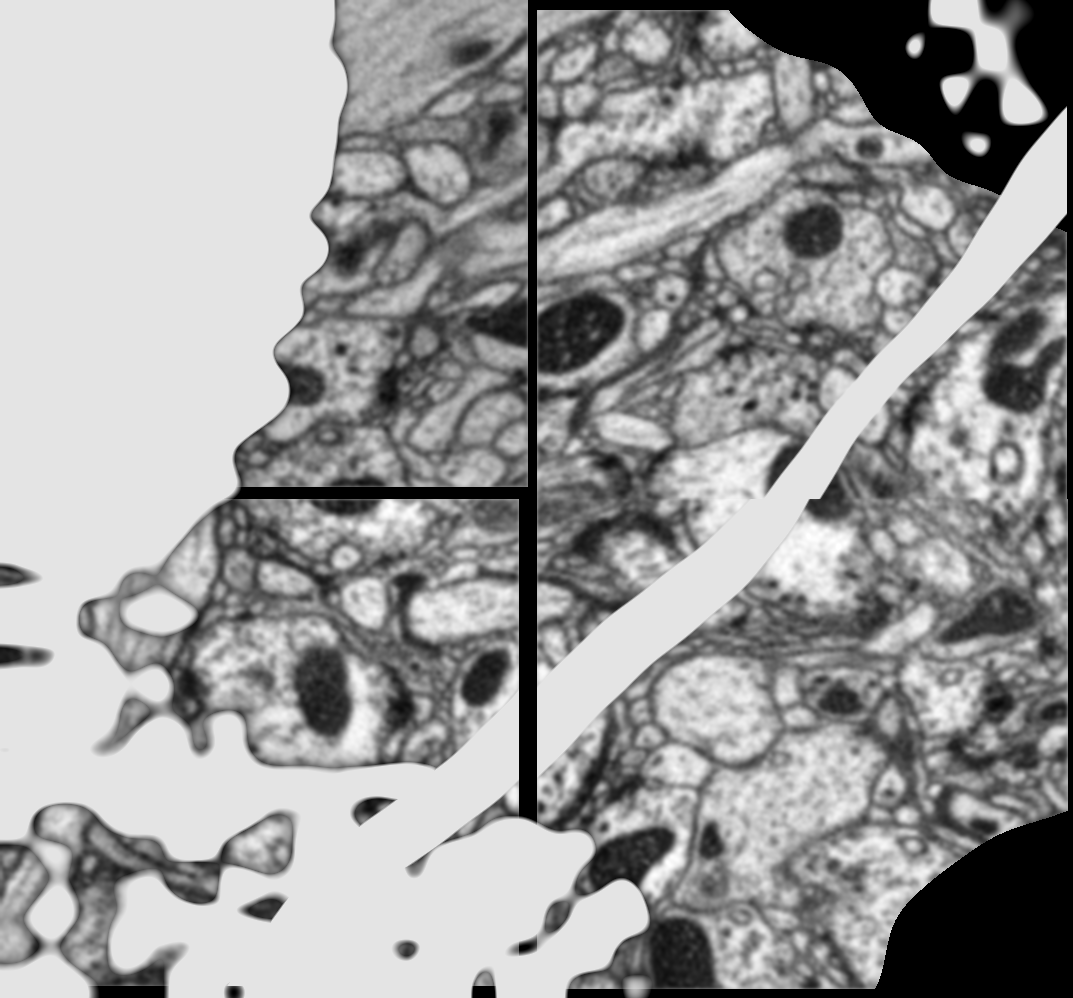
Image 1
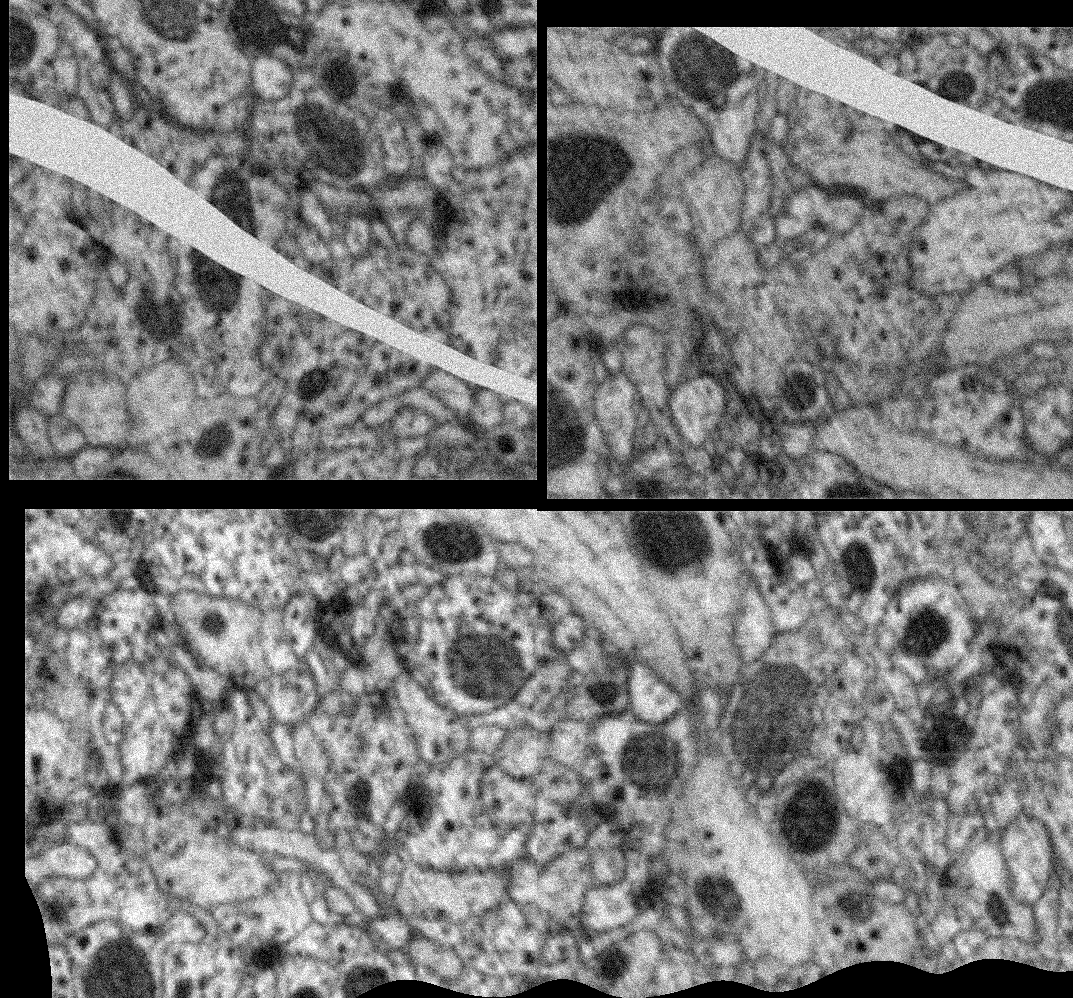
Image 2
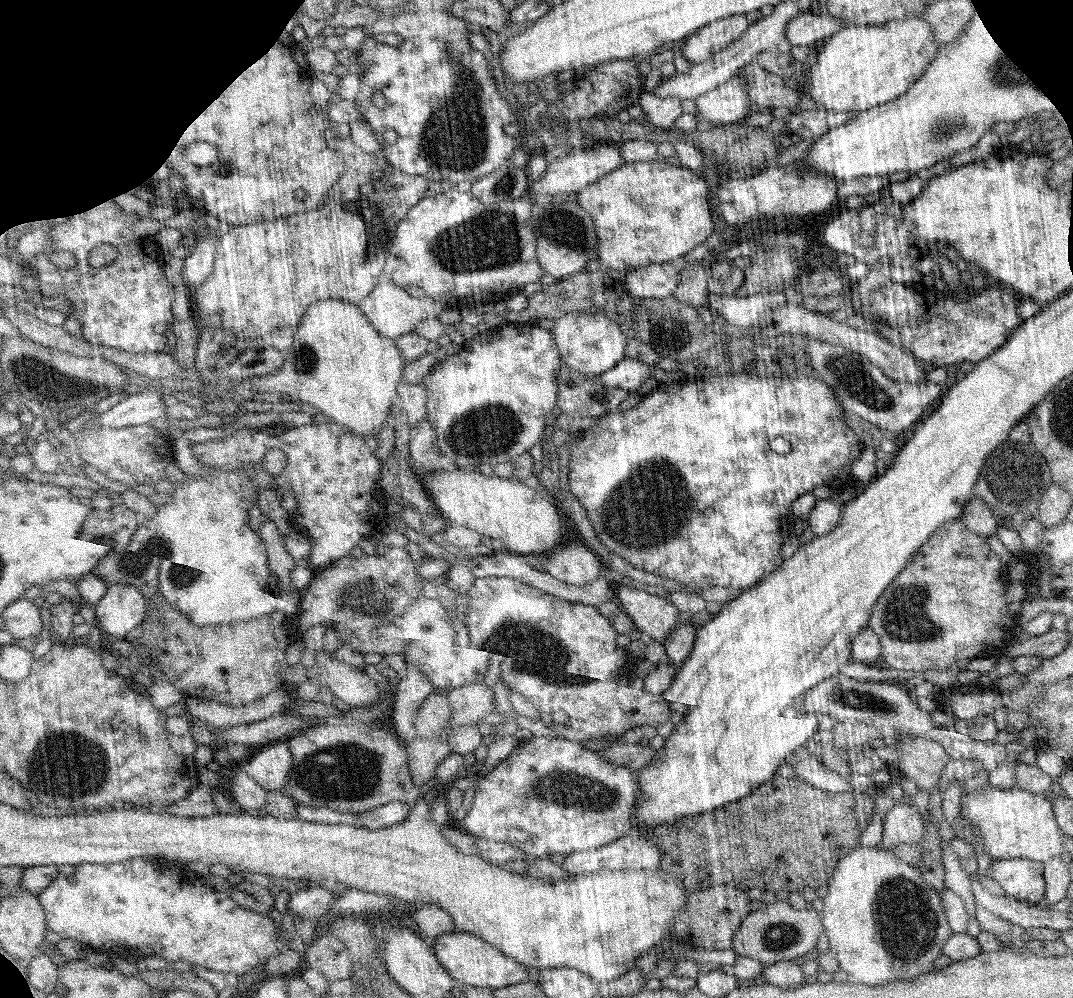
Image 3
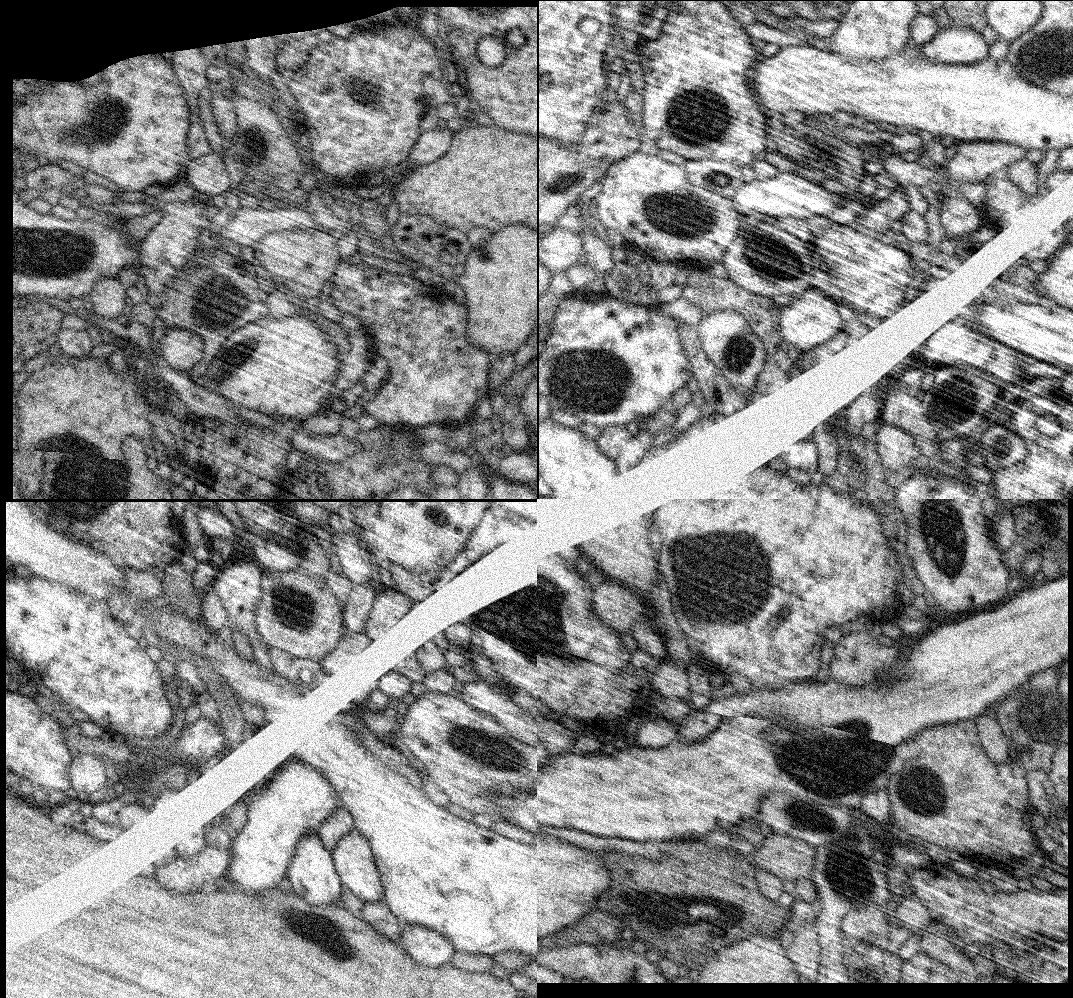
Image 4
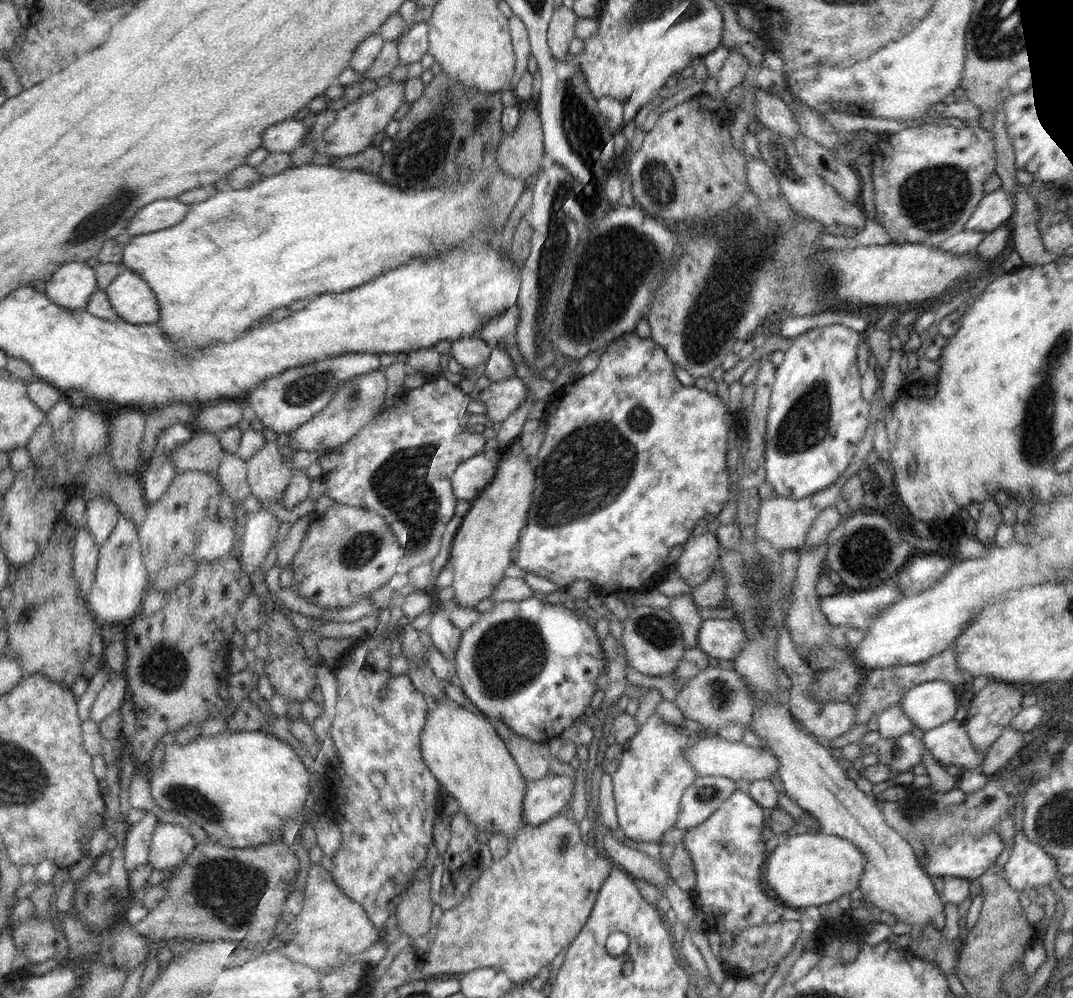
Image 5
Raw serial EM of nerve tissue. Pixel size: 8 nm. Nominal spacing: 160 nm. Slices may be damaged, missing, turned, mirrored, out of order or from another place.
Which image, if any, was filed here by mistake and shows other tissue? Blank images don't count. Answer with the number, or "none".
2

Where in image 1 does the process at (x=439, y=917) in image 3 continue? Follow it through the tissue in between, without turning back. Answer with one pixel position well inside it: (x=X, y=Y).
(x=404, y=256)

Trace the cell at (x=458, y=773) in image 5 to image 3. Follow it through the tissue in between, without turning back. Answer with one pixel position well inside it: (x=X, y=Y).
(x=338, y=363)

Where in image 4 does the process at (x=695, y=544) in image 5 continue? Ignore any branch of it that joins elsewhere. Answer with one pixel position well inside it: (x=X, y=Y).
(x=802, y=454)

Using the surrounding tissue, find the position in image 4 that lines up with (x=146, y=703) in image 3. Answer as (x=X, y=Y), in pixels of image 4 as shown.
(x=160, y=446)

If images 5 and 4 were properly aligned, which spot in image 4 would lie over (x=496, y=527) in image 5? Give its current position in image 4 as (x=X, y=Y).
(x=627, y=557)

